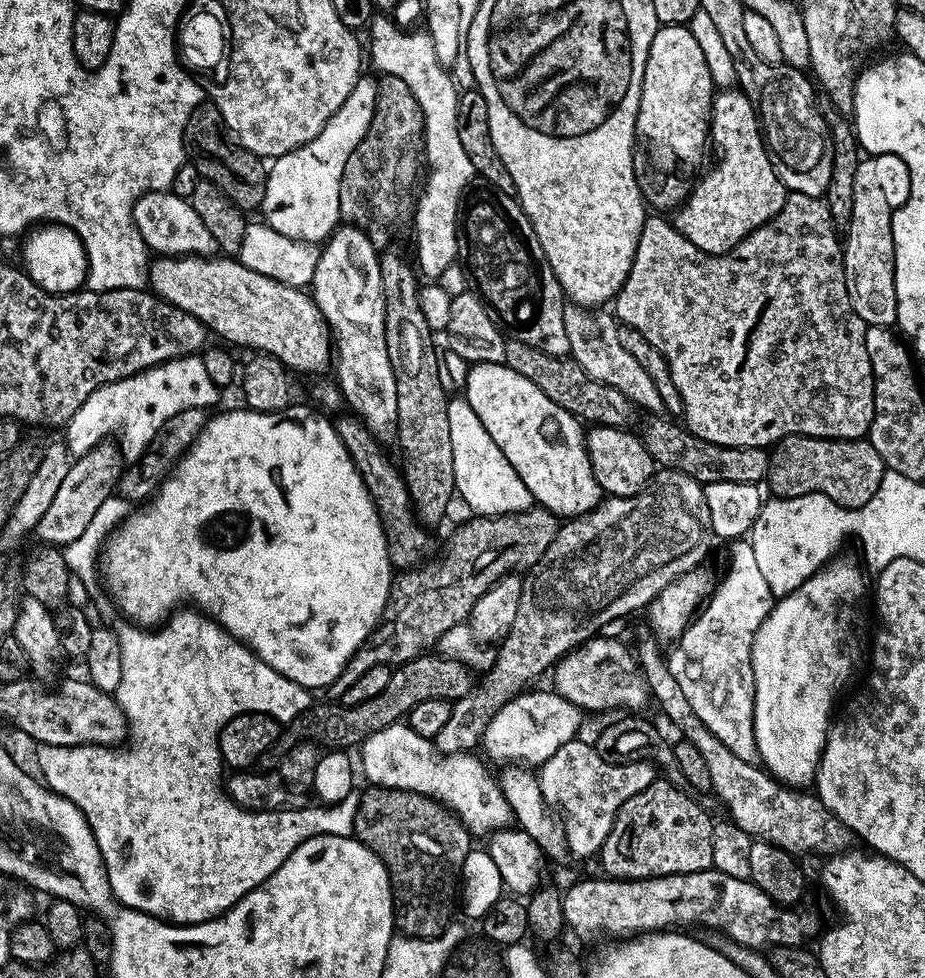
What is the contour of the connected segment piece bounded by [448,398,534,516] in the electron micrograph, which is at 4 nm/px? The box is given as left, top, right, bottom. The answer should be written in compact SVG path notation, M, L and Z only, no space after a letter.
M466 398L449 399L448 417L450 418L450 446L454 454L454 478L456 492L463 503L470 506L473 514L478 516L505 516L508 512L525 512L533 507L534 501L530 490L518 478L514 466L502 454L502 450L486 434L486 426L474 414Z

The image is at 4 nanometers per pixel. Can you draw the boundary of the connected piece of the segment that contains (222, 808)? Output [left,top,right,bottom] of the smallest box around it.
[35,610,359,924]

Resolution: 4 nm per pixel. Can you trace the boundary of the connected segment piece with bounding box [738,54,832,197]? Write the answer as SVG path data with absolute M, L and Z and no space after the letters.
M754 54L754 60L756 64L746 62L746 68L738 76L742 84L744 80L746 95L758 113L764 142L778 178L788 192L823 197L832 173L832 135L817 101L812 101L807 78L790 64L768 64L758 58L758 54Z

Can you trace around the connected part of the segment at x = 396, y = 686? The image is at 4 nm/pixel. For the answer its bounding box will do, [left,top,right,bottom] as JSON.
[364,654,474,728]

